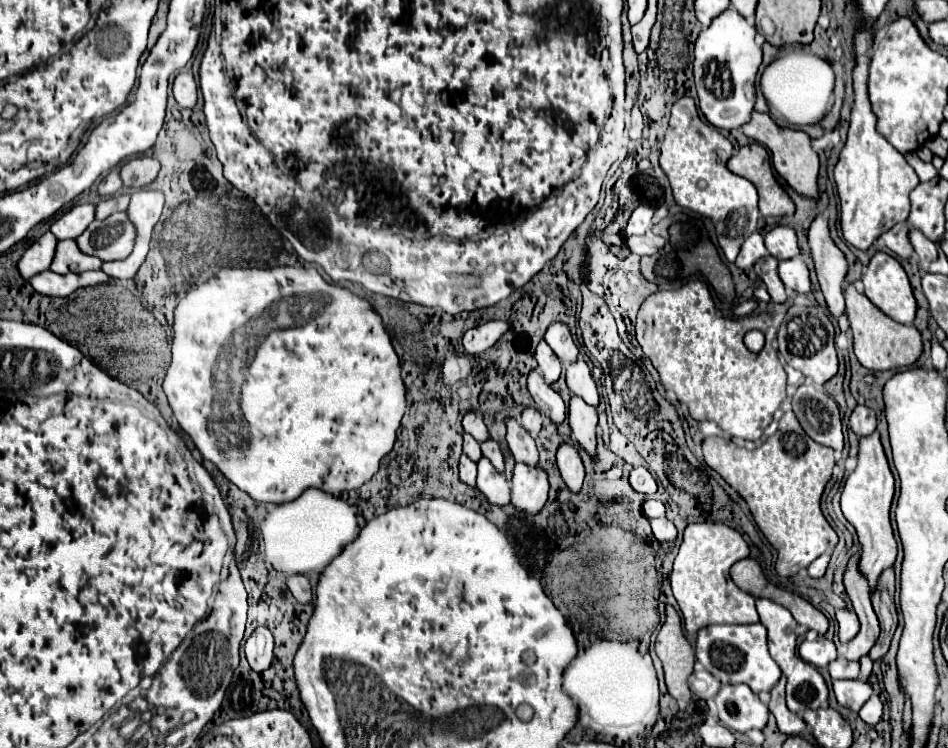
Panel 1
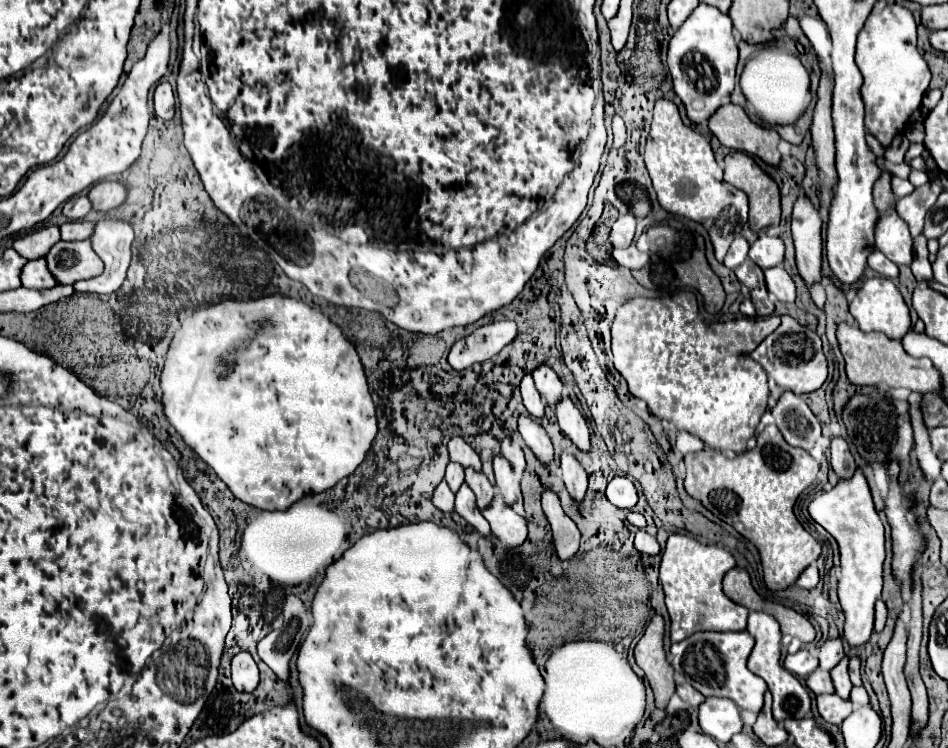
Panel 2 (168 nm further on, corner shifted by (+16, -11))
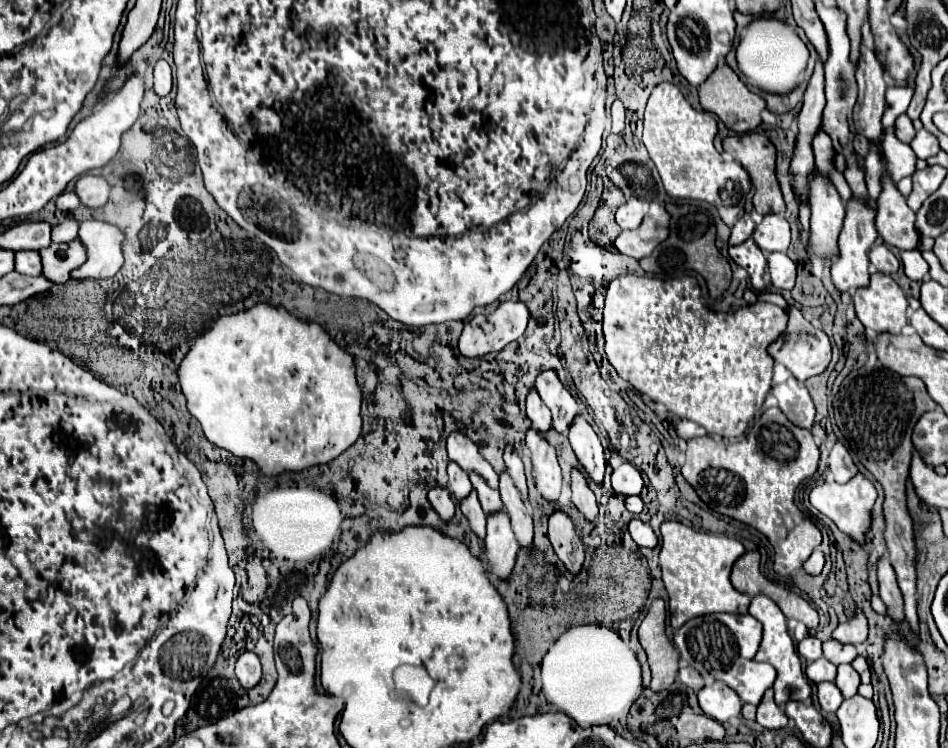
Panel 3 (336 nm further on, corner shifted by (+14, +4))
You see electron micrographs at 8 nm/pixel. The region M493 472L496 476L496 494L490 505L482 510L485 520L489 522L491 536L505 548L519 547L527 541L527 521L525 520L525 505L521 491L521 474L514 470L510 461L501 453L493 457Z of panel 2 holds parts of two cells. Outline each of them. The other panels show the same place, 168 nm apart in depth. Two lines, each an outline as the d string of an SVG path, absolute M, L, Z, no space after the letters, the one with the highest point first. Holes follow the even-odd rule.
M501 453L493 457L493 472L496 476L495 491L505 499L505 504L512 507L517 514L525 517L525 505L521 491L521 474L514 470L510 461Z
M495 494L490 505L482 510L485 520L489 522L491 536L505 548L519 547L527 541L527 521L517 514L512 507L505 504L500 494Z

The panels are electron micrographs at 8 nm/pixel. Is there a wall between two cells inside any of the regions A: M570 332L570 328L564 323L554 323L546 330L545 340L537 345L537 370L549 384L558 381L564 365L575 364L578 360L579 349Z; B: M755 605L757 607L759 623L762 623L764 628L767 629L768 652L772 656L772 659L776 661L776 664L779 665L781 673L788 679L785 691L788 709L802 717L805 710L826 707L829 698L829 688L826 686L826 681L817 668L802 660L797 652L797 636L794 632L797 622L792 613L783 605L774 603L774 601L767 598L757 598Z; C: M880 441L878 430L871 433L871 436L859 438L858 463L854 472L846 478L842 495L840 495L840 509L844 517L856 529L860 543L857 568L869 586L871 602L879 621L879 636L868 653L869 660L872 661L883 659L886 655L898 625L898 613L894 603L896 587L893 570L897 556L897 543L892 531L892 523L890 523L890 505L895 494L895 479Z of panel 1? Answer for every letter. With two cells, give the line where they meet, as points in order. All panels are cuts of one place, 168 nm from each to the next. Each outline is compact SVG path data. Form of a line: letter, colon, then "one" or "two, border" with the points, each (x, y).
A: two, border (545, 339), (548, 348), (563, 365)
B: one
C: two, border (892, 568), (889, 568), (878, 579), (878, 587), (872, 597)

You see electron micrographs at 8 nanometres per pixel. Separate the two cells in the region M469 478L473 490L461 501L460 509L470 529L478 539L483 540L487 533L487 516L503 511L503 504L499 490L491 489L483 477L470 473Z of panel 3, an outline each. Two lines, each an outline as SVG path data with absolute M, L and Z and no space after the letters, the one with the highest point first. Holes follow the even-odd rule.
M476 473L469 474L470 482L473 485L473 490L478 496L478 501L486 516L490 516L499 511L503 511L500 492L497 489L491 489L484 481L483 477Z
M472 490L470 495L461 501L460 509L463 517L469 523L470 529L478 539L483 540L487 533L487 516L484 514L475 490Z

